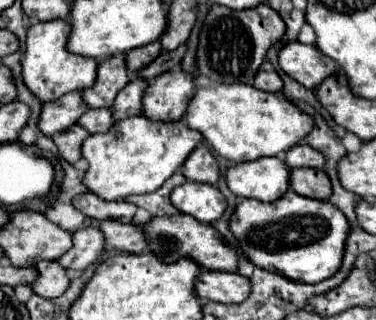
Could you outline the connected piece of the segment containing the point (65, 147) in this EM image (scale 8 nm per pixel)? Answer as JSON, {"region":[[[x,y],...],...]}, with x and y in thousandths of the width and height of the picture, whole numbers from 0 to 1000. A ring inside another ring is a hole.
{"region":[[[197,391],[191,403],[176,403],[176,409],[165,409],[165,416],[138,422],[138,434],[144,434],[144,447],[154,453],[160,484],[165,484],[176,503],[202,509],[202,503],[218,497],[213,459],[218,459],[218,447],[223,447],[223,434],[229,434],[234,422],[239,422],[239,416],[234,416],[223,397]]]}

